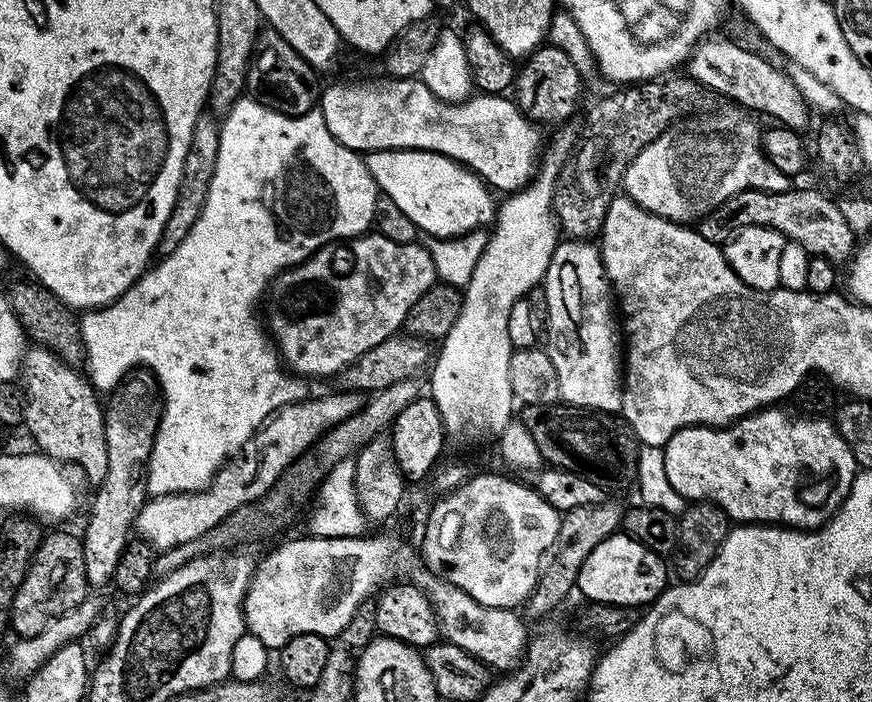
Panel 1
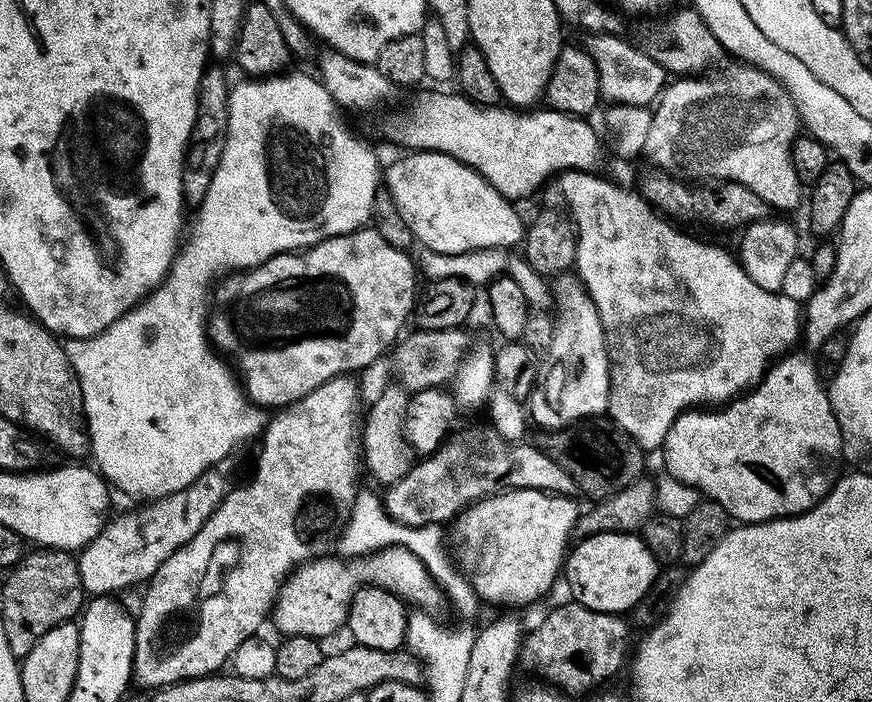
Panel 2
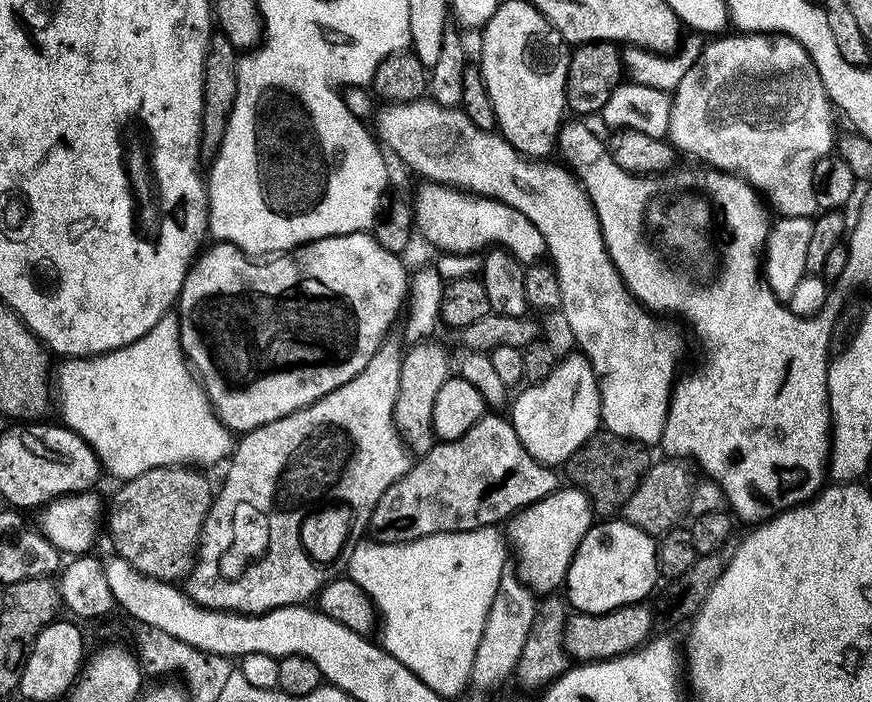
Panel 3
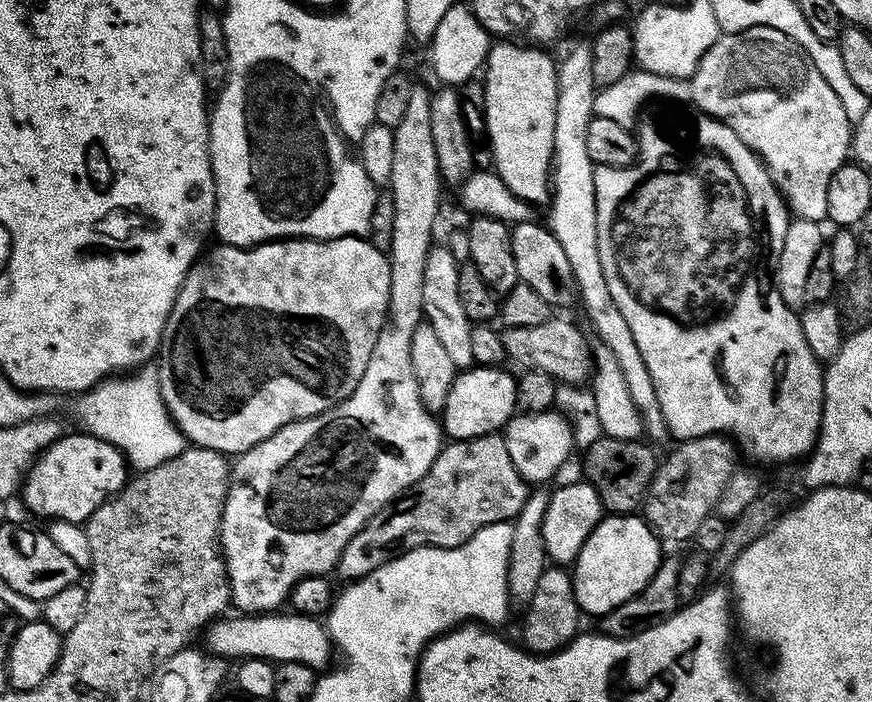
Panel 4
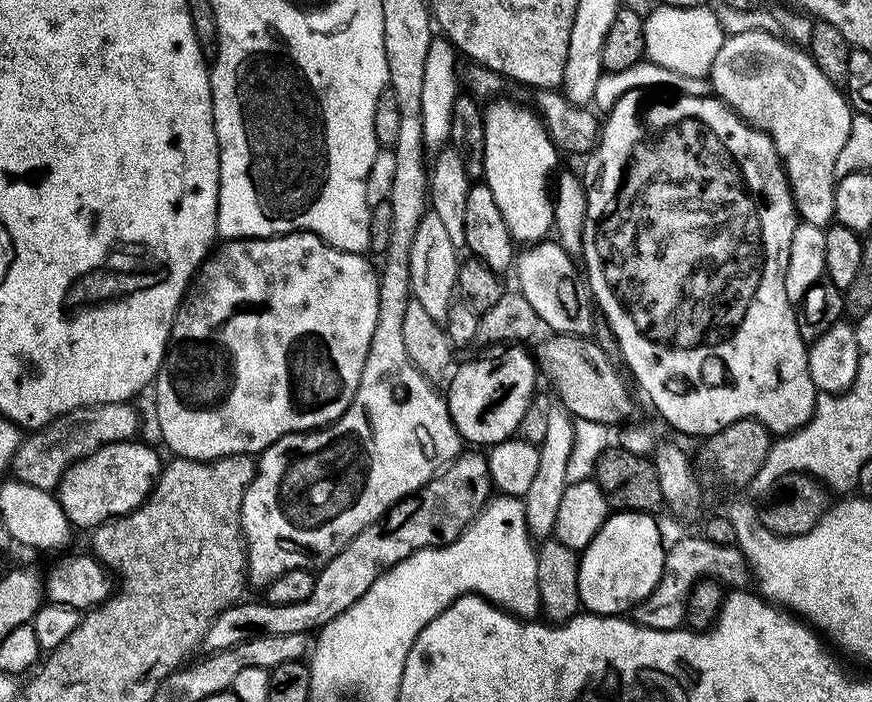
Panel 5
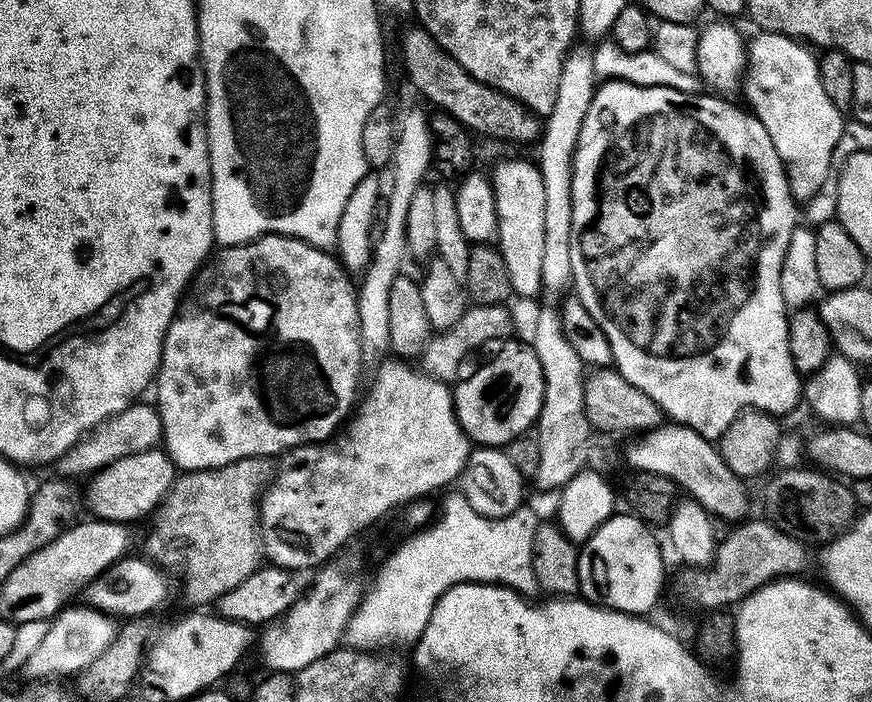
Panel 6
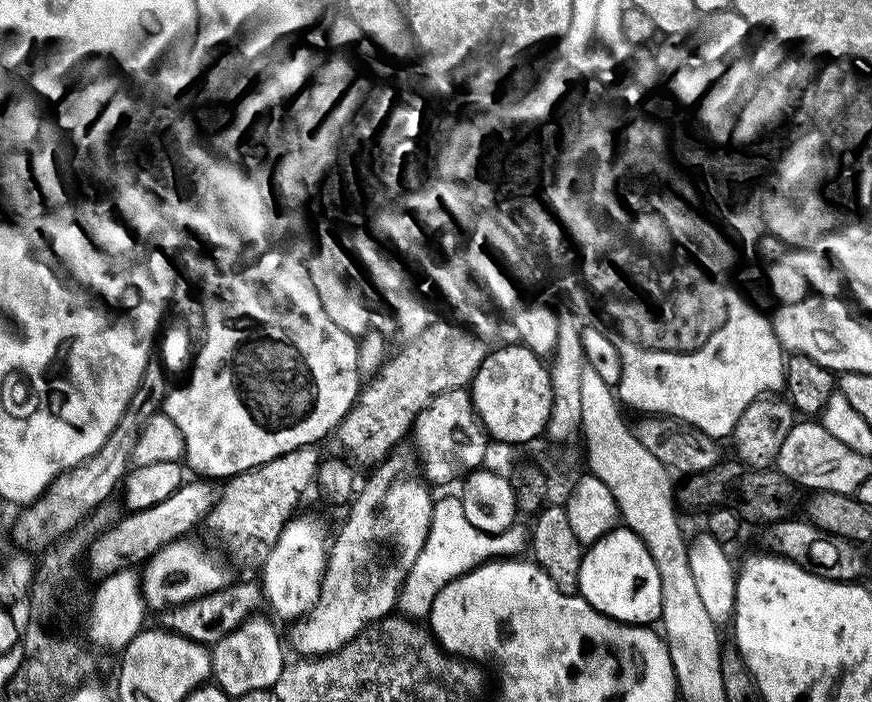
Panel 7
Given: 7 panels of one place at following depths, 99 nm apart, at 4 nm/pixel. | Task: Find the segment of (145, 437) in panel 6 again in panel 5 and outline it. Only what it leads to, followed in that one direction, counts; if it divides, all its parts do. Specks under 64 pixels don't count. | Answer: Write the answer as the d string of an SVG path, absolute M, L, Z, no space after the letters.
M128 402L96 404L93 408L76 408L65 416L59 416L45 428L33 431L29 435L32 437L28 441L25 439L15 449L10 465L11 475L38 490L52 492L71 464L89 456L102 446L114 443L115 440L131 440L137 435L136 423L139 422L140 416L132 406Z

